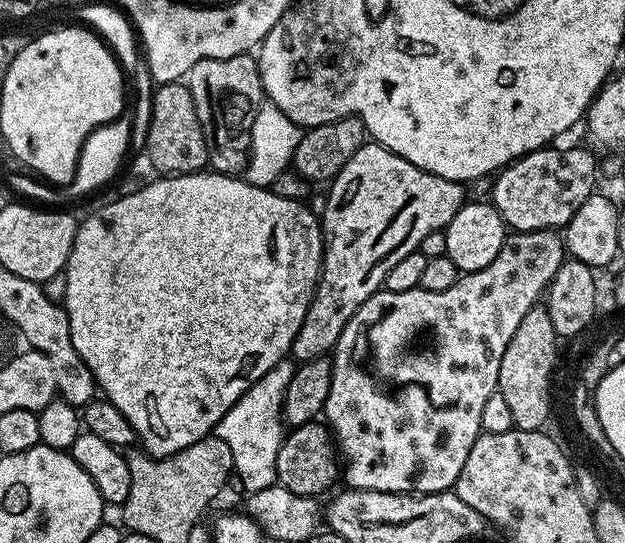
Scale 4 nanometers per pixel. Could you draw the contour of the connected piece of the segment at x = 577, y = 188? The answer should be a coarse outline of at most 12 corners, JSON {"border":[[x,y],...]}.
{"border":[[543,148],[497,171],[492,204],[511,231],[565,228],[600,162]]}

